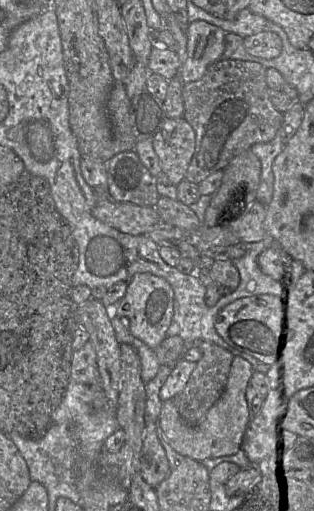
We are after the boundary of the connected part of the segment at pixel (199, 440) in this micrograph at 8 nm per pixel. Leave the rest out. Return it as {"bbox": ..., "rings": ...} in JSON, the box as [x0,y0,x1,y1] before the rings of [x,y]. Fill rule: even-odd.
{"bbox":[158,356,252,461],"rings":[[[234,356],[225,390],[209,409],[205,419],[197,426],[188,425],[182,420],[173,399],[163,401],[158,418],[158,426],[162,431],[163,438],[179,454],[198,461],[235,454],[241,449],[243,437],[250,421],[246,389],[252,374],[251,363],[241,356]]]}

